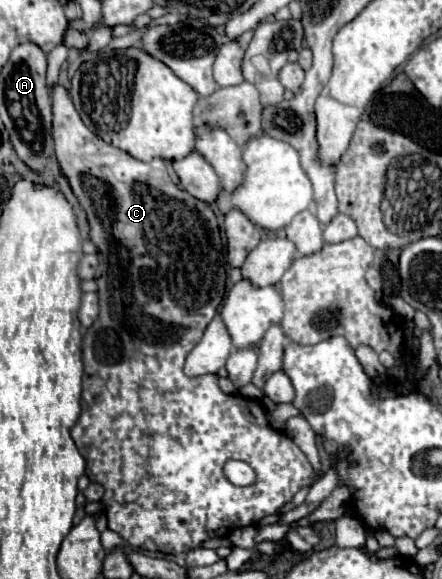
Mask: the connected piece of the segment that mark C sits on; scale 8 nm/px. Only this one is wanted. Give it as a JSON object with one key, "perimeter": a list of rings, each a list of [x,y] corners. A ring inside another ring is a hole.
{"perimeter":[[[54,85],[50,89],[52,97],[52,135],[54,135],[54,153],[58,157],[60,173],[66,177],[72,193],[78,197],[80,207],[84,209],[90,225],[90,241],[98,247],[98,271],[96,271],[96,283],[98,283],[98,295],[100,295],[100,315],[92,323],[92,327],[84,335],[84,345],[82,345],[82,361],[84,361],[84,379],[82,379],[82,413],[72,427],[70,435],[80,449],[82,457],[86,459],[86,475],[90,481],[96,481],[104,487],[104,511],[108,517],[108,527],[118,533],[130,547],[134,549],[144,549],[144,551],[162,551],[162,553],[186,553],[188,549],[200,547],[204,541],[212,537],[226,537],[230,535],[232,529],[236,527],[246,527],[246,525],[256,525],[262,517],[278,513],[282,505],[290,503],[296,491],[304,485],[310,485],[316,475],[312,465],[308,463],[306,455],[300,451],[300,447],[286,435],[278,433],[276,429],[270,427],[270,423],[264,417],[262,405],[248,401],[242,395],[226,395],[218,387],[218,376],[215,374],[206,374],[200,377],[186,377],[182,367],[186,355],[196,347],[196,343],[202,339],[208,323],[212,321],[206,313],[204,307],[212,301],[212,289],[220,289],[220,301],[224,295],[224,283],[226,283],[226,259],[222,251],[222,239],[220,239],[220,229],[214,211],[208,207],[208,203],[192,197],[190,193],[178,189],[164,165],[162,159],[152,159],[148,163],[138,161],[130,157],[128,153],[104,143],[98,135],[94,135],[80,119],[78,111],[72,105],[72,99],[68,91],[62,85]],[[228,459],[238,459],[246,461],[254,471],[256,471],[256,481],[248,487],[234,487],[222,473],[222,467]]]}

